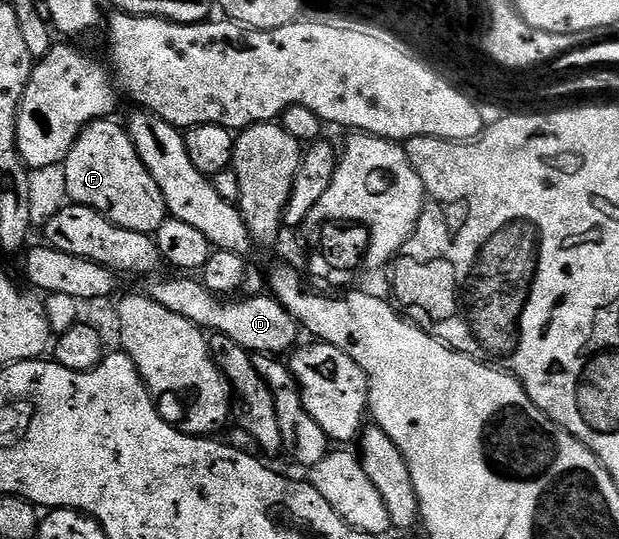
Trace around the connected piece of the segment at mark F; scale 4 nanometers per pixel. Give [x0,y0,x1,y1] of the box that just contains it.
[64,118,167,234]

